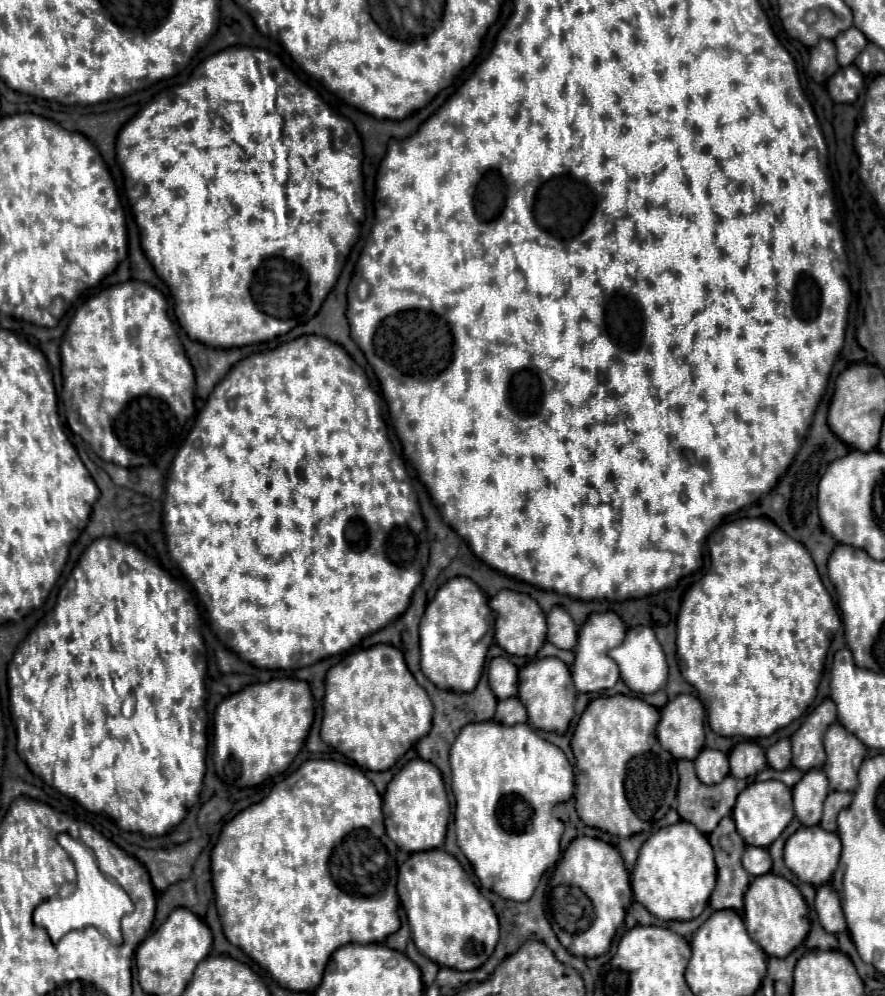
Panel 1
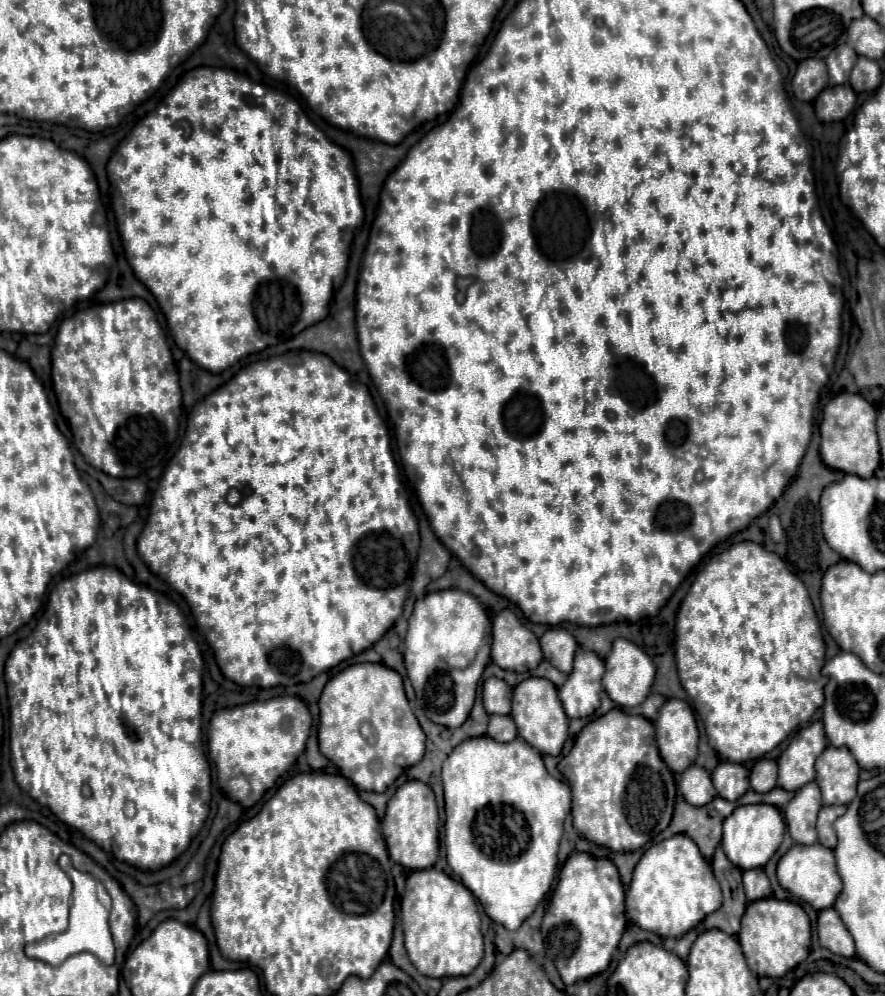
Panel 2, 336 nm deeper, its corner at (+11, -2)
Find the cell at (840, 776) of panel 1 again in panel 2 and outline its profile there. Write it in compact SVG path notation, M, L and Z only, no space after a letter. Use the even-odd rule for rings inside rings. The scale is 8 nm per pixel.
M826 747L820 757L816 759L816 783L822 791L824 805L848 805L856 797L856 783L858 783L860 767L852 753L846 747Z

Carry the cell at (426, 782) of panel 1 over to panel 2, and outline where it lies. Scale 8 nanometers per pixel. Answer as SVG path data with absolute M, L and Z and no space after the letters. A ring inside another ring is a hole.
M406 781L388 801L382 819L382 833L390 859L406 869L428 869L438 857L438 807L432 789L422 781Z

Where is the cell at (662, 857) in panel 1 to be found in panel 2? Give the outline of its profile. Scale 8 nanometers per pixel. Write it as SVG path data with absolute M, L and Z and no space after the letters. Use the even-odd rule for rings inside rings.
M672 835L650 845L634 867L630 887L626 891L626 915L638 927L660 937L680 937L696 927L704 915L720 907L722 891L712 875L710 863L700 855L696 843L688 835Z

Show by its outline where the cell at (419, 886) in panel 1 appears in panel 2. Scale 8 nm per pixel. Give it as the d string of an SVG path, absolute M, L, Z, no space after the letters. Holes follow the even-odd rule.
M434 867L412 871L402 895L402 927L406 951L414 967L426 977L470 975L484 957L480 915L468 887Z

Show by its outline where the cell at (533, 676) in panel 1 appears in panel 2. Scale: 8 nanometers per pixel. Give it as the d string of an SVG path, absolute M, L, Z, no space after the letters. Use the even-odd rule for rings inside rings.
M530 677L524 679L518 687L514 687L512 697L512 713L514 723L518 727L518 735L546 755L558 755L562 751L562 745L568 737L568 717L564 713L564 707L560 703L556 685L544 677Z

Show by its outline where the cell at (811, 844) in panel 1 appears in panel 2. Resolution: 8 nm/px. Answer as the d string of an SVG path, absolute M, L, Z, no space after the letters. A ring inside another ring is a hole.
M820 843L790 847L780 857L776 875L784 889L788 889L792 895L800 897L802 901L810 903L816 911L820 911L824 907L832 907L832 903L836 901L836 895L840 893L840 875L836 869L834 851L828 847L820 847Z

